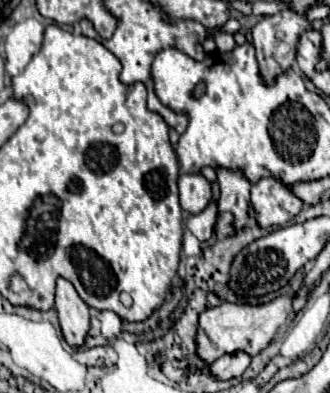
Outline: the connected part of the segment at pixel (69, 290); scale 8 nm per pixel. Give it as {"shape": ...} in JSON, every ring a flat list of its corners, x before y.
{"shape":[[58,278,58,282,56,282,54,308,58,312,58,320,60,320,64,340,72,348,80,348,88,336,88,330,90,330,88,306,78,296,74,286,64,278]]}

